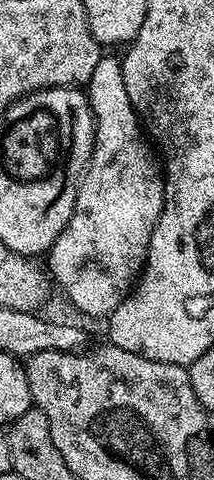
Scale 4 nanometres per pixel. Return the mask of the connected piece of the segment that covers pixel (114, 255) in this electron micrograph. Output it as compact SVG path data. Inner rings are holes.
M105 54L98 65L94 65L94 73L86 85L88 105L92 108L94 120L92 154L88 157L88 166L83 175L78 179L76 204L70 221L46 255L47 270L55 286L59 290L61 287L63 297L83 313L101 317L111 315L114 308L133 290L144 269L144 258L148 256L154 225L158 225L158 217L164 208L162 167L142 130L140 117L130 101L130 93L126 93L126 81L122 81L120 64L121 60L117 56L115 59Z

